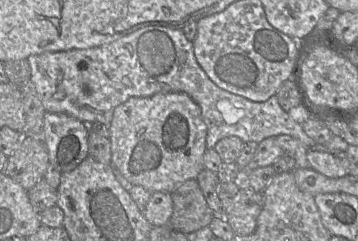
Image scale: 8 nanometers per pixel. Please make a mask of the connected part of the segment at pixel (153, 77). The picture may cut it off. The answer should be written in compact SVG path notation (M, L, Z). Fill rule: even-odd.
M150 25L106 45L88 49L45 52L31 55L27 60L31 67L30 81L34 84L48 112L67 114L87 125L98 122L110 127L115 108L131 97L150 97L157 93L183 92L189 95L201 109L202 119L207 126L207 149L213 149L219 140L229 136L236 136L244 143L260 143L269 137L289 135L300 142L293 156L296 168L310 168L307 152L316 143L305 133L302 126L293 121L281 108L276 95L265 102L252 102L219 88L199 66L194 54L193 42L186 38L183 30Z

